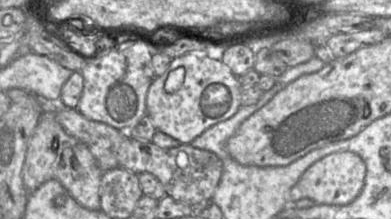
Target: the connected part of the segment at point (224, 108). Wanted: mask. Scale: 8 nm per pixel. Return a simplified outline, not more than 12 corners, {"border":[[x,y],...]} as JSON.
{"border":[[204,51],[171,59],[146,96],[153,126],[190,144],[240,107]]}

